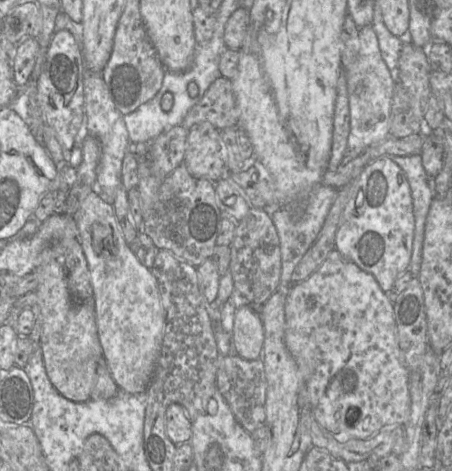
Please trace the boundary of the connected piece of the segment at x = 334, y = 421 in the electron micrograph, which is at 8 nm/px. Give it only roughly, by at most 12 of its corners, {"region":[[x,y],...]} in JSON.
{"region":[[333,249],[285,343],[337,441],[410,416],[393,303]]}

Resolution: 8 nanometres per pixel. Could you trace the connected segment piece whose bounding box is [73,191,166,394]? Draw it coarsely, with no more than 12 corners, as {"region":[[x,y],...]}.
{"region":[[96,192],[73,218],[103,356],[145,392],[166,327],[158,281]]}

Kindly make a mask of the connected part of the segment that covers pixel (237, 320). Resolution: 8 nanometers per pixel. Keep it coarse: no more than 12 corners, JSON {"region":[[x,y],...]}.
{"region":[[249,304],[235,312],[234,352],[246,359],[261,356],[264,327]]}

